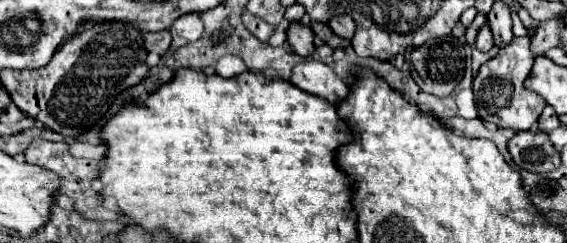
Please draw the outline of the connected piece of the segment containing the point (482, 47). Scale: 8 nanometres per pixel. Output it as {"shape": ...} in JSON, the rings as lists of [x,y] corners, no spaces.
{"shape":[[[483,25],[483,27],[481,27],[481,31],[479,31],[479,35],[477,35],[477,41],[475,41],[475,47],[477,47],[479,51],[483,51],[483,53],[491,51],[491,47],[493,47],[493,35],[491,35],[489,25]]]}

